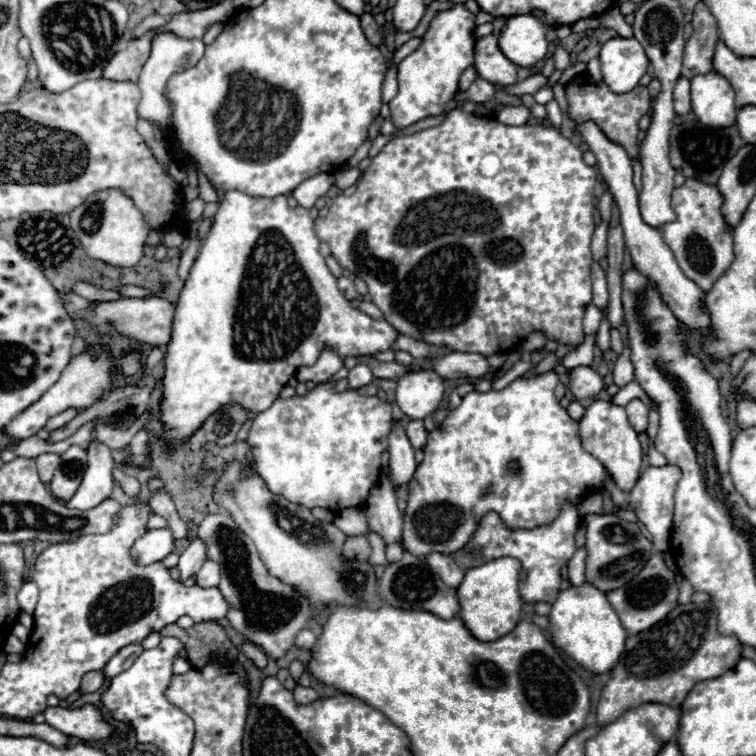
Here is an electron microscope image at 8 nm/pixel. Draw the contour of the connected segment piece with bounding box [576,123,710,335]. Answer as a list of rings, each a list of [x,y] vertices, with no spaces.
[[[578,123],[578,125],[576,125],[576,131],[580,133],[582,141],[590,147],[590,151],[596,155],[596,159],[598,159],[598,171],[600,171],[604,183],[608,185],[610,193],[614,195],[614,201],[618,203],[618,209],[620,209],[620,225],[622,225],[622,229],[624,229],[626,249],[628,249],[630,255],[632,255],[634,269],[640,271],[644,277],[648,277],[648,279],[654,283],[656,291],[662,295],[662,301],[672,309],[672,313],[676,315],[676,319],[680,319],[682,323],[686,323],[690,329],[696,329],[696,331],[700,331],[702,335],[706,335],[706,333],[710,331],[710,317],[708,317],[708,313],[704,311],[704,301],[702,301],[702,299],[704,299],[704,291],[700,291],[700,287],[696,287],[696,283],[692,283],[692,279],[688,279],[688,277],[680,271],[680,267],[678,267],[678,263],[676,263],[672,251],[670,251],[668,245],[662,241],[660,231],[654,229],[654,227],[650,227],[648,223],[644,223],[644,219],[642,219],[642,215],[640,215],[638,191],[636,191],[636,187],[634,187],[634,181],[632,181],[632,175],[634,175],[634,173],[632,173],[632,159],[628,157],[628,153],[626,153],[618,143],[612,143],[612,141],[604,135],[604,131],[600,131],[600,127],[596,127],[596,123],[584,123],[584,127],[580,127],[580,123]]]

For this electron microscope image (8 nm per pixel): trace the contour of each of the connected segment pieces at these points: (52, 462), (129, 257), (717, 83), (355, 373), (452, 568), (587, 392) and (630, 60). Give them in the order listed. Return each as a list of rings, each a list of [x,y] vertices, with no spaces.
[[[42,453],[36,457],[36,465],[38,465],[38,475],[42,483],[50,483],[52,475],[56,471],[56,467],[60,465],[60,457],[56,453]]]
[[[116,189],[92,193],[80,207],[70,213],[70,227],[90,257],[122,267],[132,267],[142,259],[146,239],[152,231],[132,199]]]
[[[718,73],[692,79],[692,111],[708,127],[730,127],[736,123],[732,85]]]
[[[358,363],[350,375],[348,375],[348,389],[360,389],[364,385],[368,385],[372,381],[372,371],[368,365],[362,365]]]
[[[428,553],[424,557],[424,561],[432,567],[432,571],[436,571],[436,575],[440,575],[440,579],[444,579],[444,583],[448,583],[448,587],[458,587],[462,583],[462,569],[454,563],[454,559],[450,555],[442,555],[442,553]]]
[[[576,367],[570,371],[570,391],[576,399],[596,397],[602,389],[604,381],[592,367]]]
[[[614,37],[602,45],[600,65],[604,83],[614,93],[632,91],[648,69],[648,57],[636,39]]]

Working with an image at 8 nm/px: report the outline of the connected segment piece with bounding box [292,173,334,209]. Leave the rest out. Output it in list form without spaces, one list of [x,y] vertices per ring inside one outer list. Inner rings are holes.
[[[320,173],[320,175],[314,175],[314,177],[306,179],[304,183],[300,183],[292,191],[292,197],[298,201],[300,207],[312,209],[316,199],[324,197],[332,185],[334,185],[334,177],[330,173]]]

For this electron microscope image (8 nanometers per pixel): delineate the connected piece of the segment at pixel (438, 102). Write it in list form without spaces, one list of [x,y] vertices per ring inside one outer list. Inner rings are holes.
[[[464,7],[440,11],[422,37],[422,45],[398,65],[398,95],[388,103],[392,123],[404,129],[420,119],[440,115],[458,91],[458,79],[474,63],[474,15]]]

